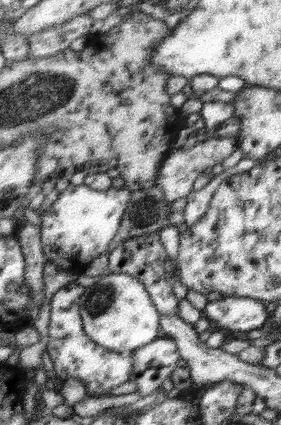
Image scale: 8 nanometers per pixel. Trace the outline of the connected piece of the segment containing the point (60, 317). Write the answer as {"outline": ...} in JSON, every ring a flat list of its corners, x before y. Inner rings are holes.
{"outline":[[75,282,63,286,51,299,49,342,47,352,53,361,55,374,62,382,68,378,81,380,87,387,89,397,107,396,105,392,129,380,135,368,133,352,116,352,93,342,85,333,79,312,79,301,84,287]]}

